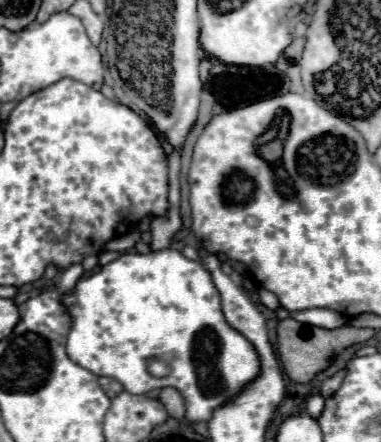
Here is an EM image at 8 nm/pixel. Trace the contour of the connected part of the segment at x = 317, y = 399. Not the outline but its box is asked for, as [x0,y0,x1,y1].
[307,394,325,418]

